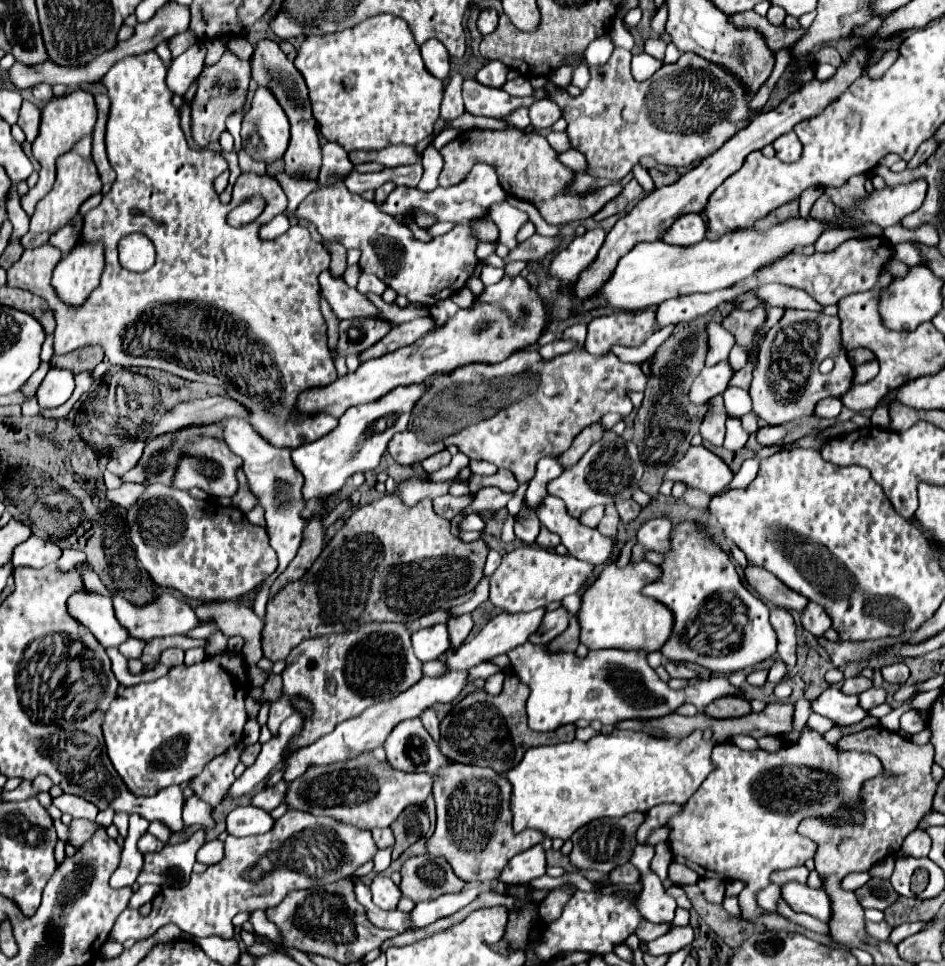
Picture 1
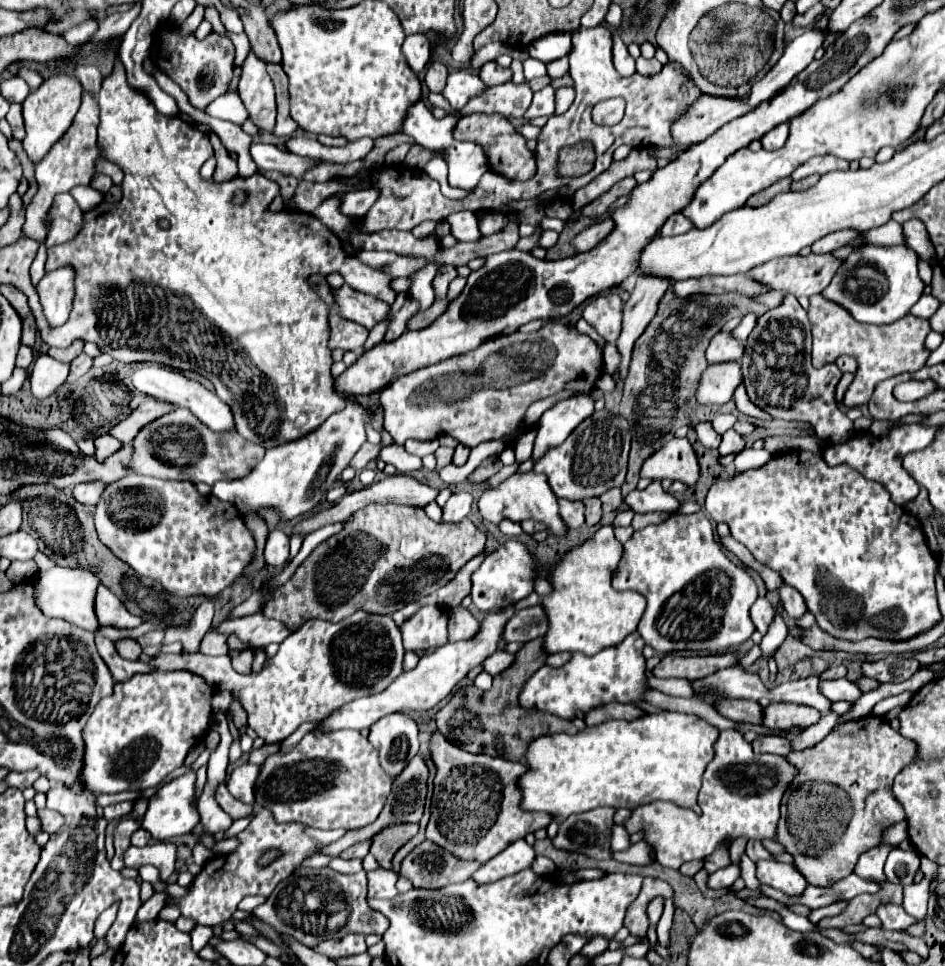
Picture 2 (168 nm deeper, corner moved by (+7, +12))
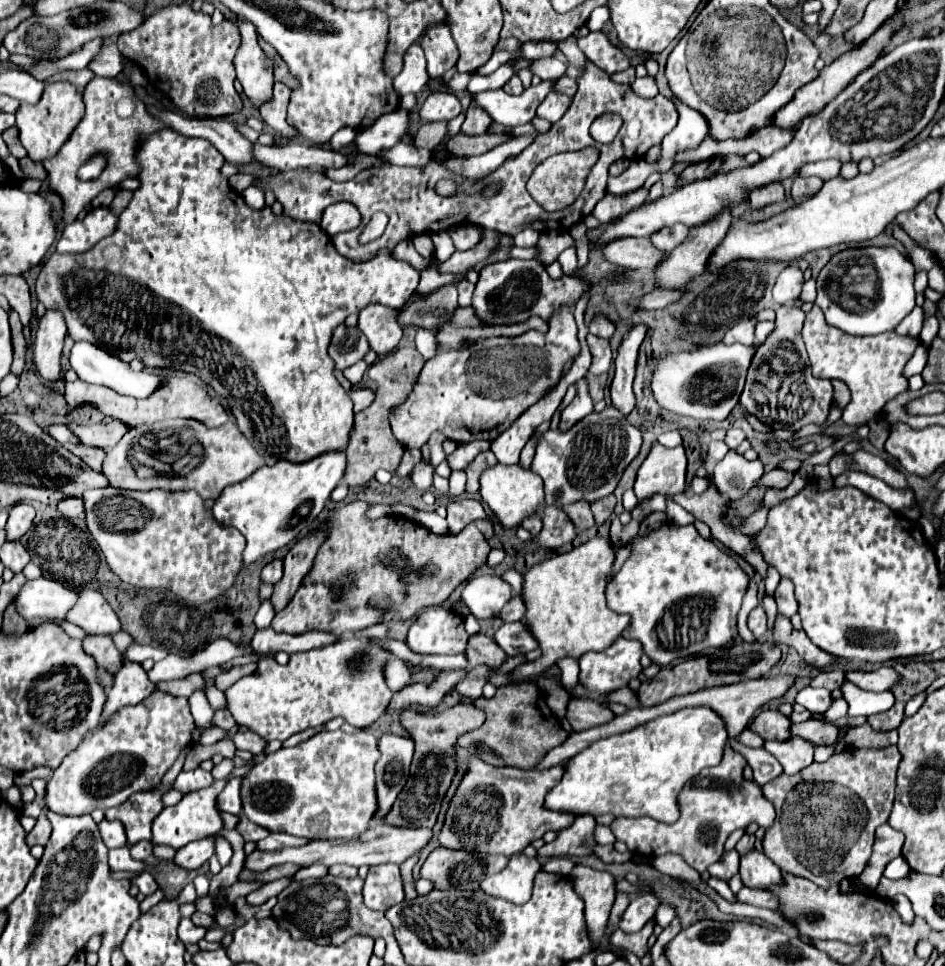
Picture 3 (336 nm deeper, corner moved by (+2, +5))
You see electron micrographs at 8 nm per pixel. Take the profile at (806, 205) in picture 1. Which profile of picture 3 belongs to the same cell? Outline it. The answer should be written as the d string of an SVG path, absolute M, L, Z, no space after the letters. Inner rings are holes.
M825 160L825 162L811 162L811 164L803 164L799 174L801 176L817 176L821 180L831 180L835 176L839 176L839 168L841 162L839 160Z

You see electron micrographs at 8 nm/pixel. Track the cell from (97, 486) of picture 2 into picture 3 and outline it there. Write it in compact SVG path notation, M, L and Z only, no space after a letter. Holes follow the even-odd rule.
M65 498L57 504L57 512L61 512L65 518L83 518L83 500Z

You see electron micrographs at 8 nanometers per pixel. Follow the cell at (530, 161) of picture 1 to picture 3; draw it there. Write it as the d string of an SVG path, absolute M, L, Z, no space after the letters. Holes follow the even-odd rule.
M471 102L469 110L467 110L467 116L465 116L465 122L463 122L463 126L461 126L461 132L463 132L463 134L471 134L471 136L475 136L475 134L485 134L491 122L493 122L493 120L489 118L489 114L487 114L479 104Z

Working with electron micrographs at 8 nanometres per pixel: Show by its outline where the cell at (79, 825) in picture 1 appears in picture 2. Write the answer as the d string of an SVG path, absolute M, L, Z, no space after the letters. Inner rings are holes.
M40 809L38 817L42 819L42 827L48 833L56 833L64 825L64 815L60 815L58 811L52 811L52 809Z

